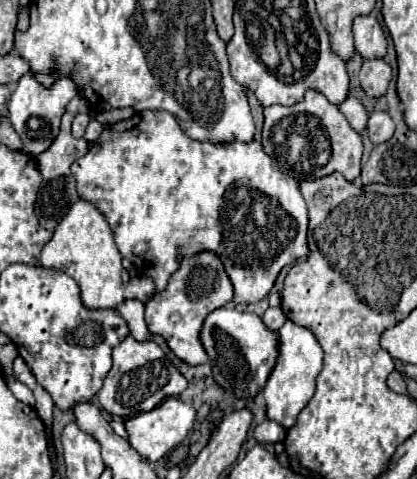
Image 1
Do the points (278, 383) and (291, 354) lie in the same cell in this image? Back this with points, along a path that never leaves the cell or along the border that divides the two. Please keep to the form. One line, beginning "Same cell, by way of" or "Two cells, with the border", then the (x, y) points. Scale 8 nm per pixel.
Same cell, by way of (289, 369)

